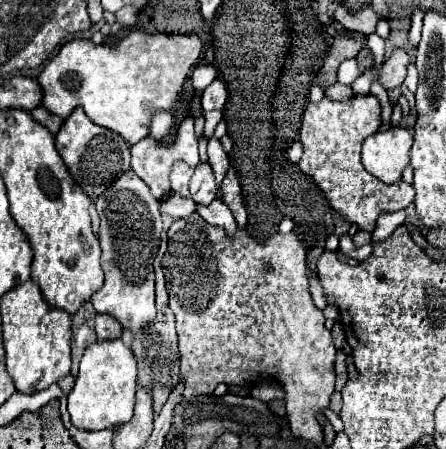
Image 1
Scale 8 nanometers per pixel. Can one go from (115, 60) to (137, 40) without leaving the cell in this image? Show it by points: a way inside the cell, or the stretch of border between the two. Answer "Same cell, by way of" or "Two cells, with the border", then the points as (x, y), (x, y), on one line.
Same cell, by way of (121, 60)

